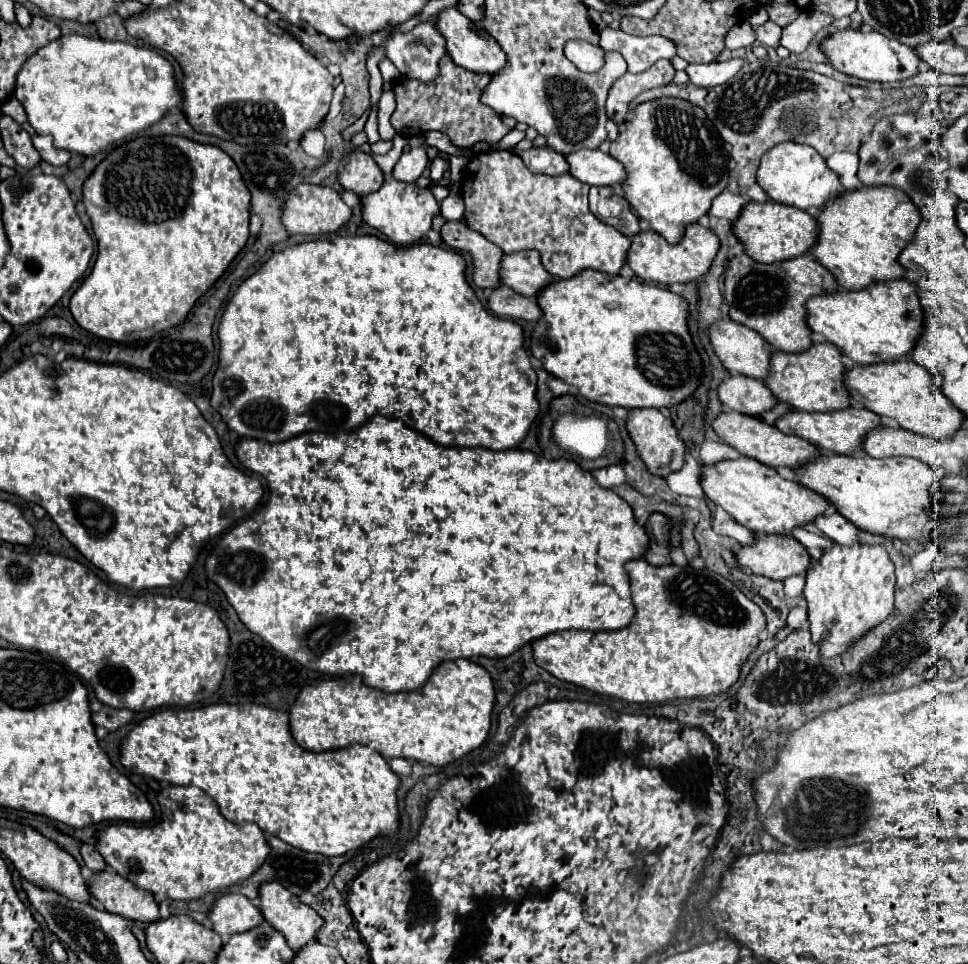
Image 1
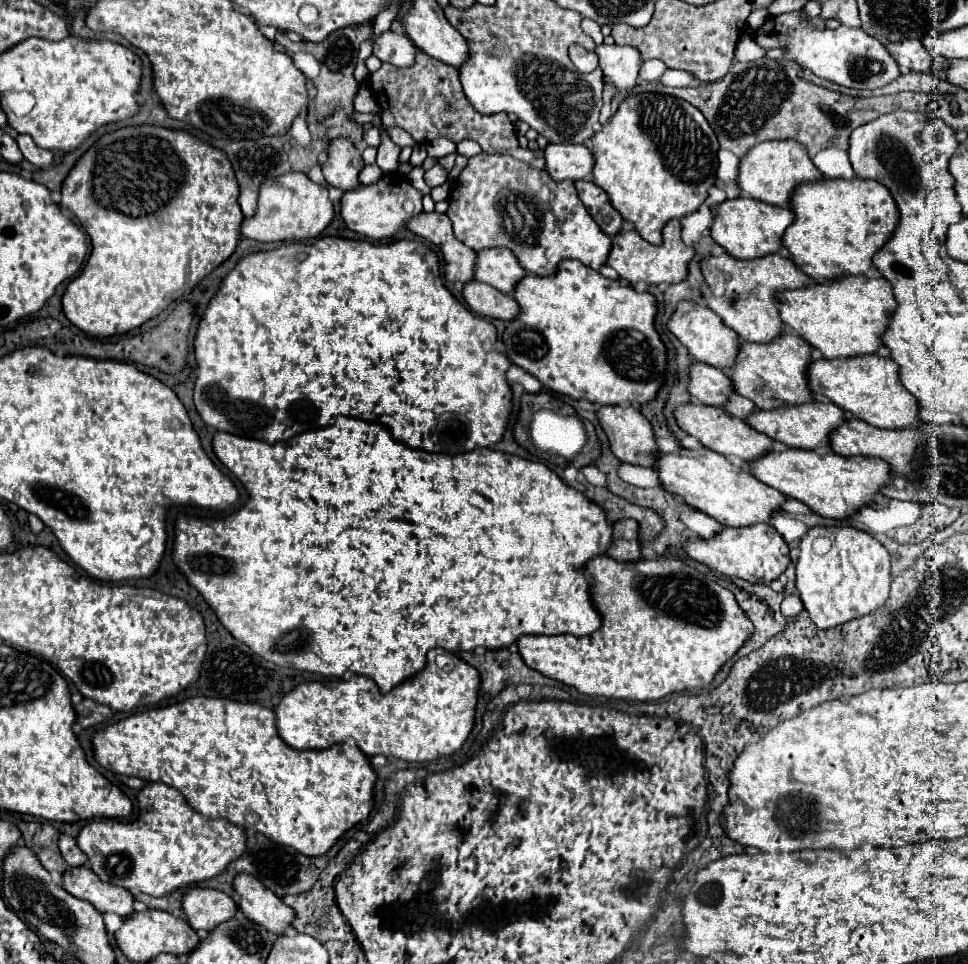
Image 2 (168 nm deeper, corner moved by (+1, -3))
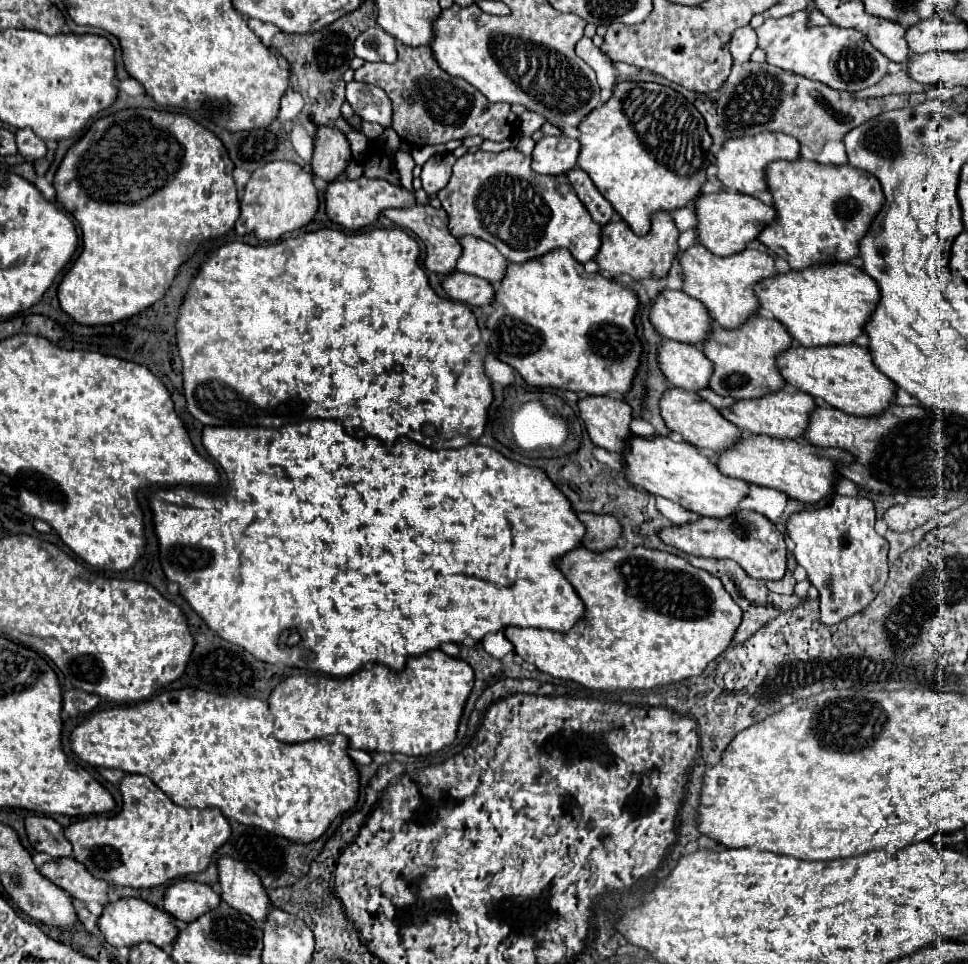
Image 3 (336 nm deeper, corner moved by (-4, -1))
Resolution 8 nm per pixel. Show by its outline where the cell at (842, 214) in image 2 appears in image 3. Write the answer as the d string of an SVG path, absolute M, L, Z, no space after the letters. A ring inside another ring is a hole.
M808 159L774 161L766 169L778 217L760 233L760 243L786 259L794 271L824 263L848 263L858 257L860 239L870 231L872 219L884 205L884 193L874 175L852 165L832 167Z

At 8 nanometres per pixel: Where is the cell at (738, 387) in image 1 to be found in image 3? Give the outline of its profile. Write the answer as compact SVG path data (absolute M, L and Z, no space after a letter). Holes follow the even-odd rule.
M666 339L662 341L658 361L662 373L674 387L686 391L702 391L710 387L708 379L712 377L712 361L702 349Z

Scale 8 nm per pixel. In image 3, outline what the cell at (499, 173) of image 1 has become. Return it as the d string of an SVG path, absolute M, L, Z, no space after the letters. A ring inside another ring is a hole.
M518 149L462 155L454 165L450 183L438 193L450 219L450 233L456 239L464 235L484 239L496 245L510 263L526 263L560 247L568 249L580 263L592 261L600 251L602 227L592 221L566 175L538 175L530 165L532 159Z

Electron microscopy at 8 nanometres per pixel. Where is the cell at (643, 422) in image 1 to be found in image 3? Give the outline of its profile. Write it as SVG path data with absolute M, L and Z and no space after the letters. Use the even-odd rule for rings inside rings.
M584 397L580 399L580 417L588 427L590 439L594 445L604 447L612 453L624 453L626 449L626 441L632 437L630 431L630 423L632 423L632 407L620 399L620 397Z

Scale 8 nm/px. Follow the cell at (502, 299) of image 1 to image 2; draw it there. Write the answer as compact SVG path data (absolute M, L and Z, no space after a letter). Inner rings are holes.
M469 281L463 285L461 295L463 295L465 303L469 305L469 309L475 311L477 315L483 315L483 317L509 321L519 311L517 301L511 295L503 295L487 283Z

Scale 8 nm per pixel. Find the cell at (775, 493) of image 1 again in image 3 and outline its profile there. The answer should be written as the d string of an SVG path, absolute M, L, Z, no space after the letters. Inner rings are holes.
M632 435L628 443L630 449L626 447L624 453L626 477L634 485L644 487L648 493L672 499L702 517L714 517L714 519L732 517L740 507L740 501L748 495L750 483L720 473L714 461L710 461L706 455L702 455L696 447L692 447L686 441L674 441L670 437L660 435L650 439Z

